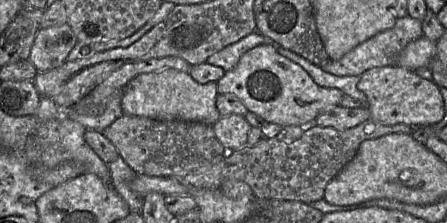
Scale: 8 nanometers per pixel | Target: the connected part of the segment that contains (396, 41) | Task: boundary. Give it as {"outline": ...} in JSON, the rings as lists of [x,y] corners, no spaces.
{"outline":[[[405,16],[397,19],[395,25],[386,31],[358,45],[337,61],[329,60],[325,65],[319,65],[325,72],[337,76],[361,76],[365,71],[382,66],[397,64],[397,57],[412,41],[423,36],[422,20]]]}

